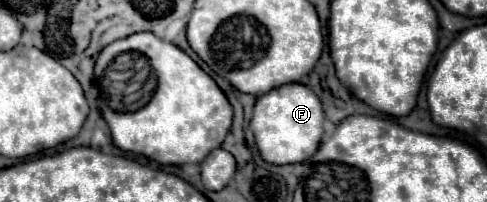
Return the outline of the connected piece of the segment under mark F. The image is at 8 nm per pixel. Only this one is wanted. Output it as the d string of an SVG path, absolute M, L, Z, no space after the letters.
M290 83L258 97L254 115L250 119L250 129L256 137L256 145L264 161L274 165L288 165L308 161L316 153L324 133L322 123L324 109L314 91L302 83Z

